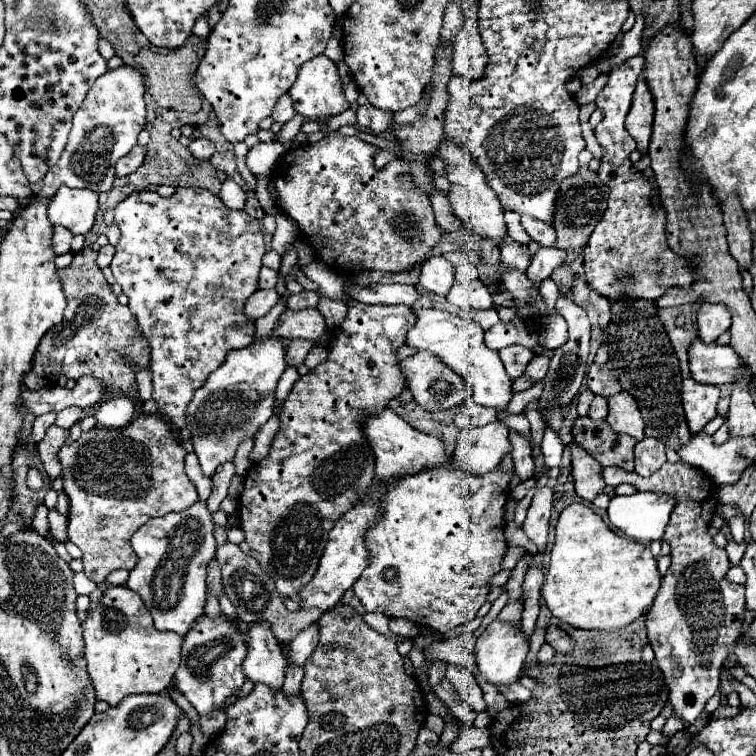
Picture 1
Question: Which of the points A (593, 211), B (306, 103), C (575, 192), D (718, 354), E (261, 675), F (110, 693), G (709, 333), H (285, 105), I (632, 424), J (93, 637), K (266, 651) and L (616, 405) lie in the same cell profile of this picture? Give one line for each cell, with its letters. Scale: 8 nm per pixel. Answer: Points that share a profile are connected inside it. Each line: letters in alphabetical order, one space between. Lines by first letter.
A C
B
D
E K
F J
G
H
I L

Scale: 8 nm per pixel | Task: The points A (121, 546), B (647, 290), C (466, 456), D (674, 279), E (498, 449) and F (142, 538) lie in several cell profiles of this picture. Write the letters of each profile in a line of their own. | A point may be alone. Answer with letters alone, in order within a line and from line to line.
A
B D
C E
F

